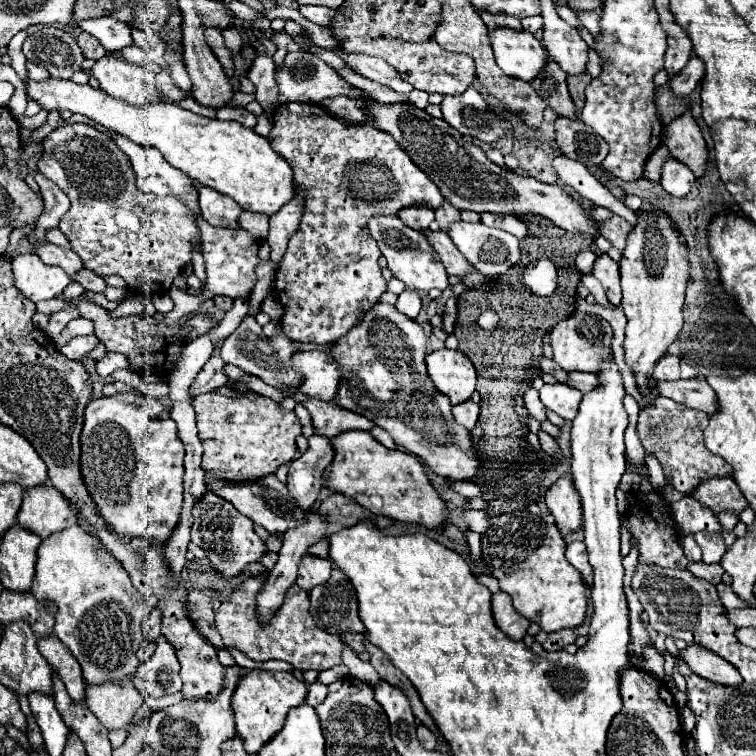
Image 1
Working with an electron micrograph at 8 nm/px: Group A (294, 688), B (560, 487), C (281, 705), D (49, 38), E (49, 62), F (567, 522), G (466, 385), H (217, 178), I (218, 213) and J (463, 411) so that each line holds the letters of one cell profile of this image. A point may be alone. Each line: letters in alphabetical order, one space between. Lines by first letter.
A C
B F
D E
G
H
I
J

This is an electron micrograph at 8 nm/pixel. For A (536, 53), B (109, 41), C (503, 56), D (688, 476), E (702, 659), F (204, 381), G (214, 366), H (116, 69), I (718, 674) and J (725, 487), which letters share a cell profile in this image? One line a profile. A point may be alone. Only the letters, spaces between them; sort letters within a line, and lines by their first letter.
A C
B
D
E I
F G
H
J

